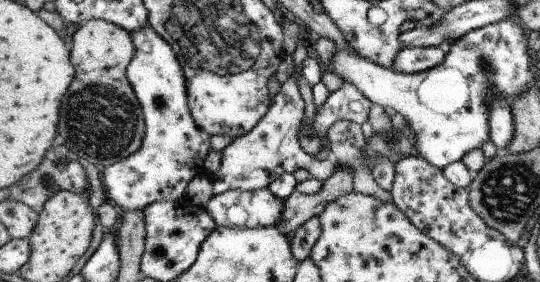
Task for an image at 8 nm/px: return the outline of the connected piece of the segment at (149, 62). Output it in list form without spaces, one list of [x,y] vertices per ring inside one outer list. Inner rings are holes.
[[[149,25],[144,28],[140,26],[140,30],[130,33],[135,44],[135,58],[132,58],[131,65],[127,67],[127,80],[134,88],[140,107],[143,108],[146,133],[143,136],[143,146],[140,146],[136,153],[124,161],[116,162],[115,165],[101,170],[106,200],[118,206],[123,212],[143,211],[158,201],[180,201],[186,196],[185,193],[192,178],[209,175],[204,168],[204,160],[211,150],[211,137],[196,125],[188,108],[186,78],[184,78],[184,72],[176,58],[174,48]]]

